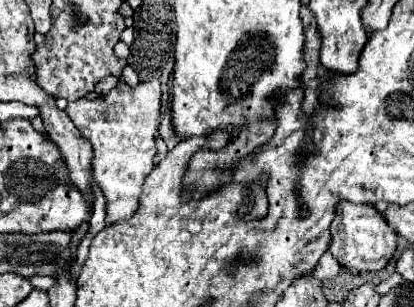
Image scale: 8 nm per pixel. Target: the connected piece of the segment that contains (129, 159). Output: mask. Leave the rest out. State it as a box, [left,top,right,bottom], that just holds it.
[65,79,161,225]

